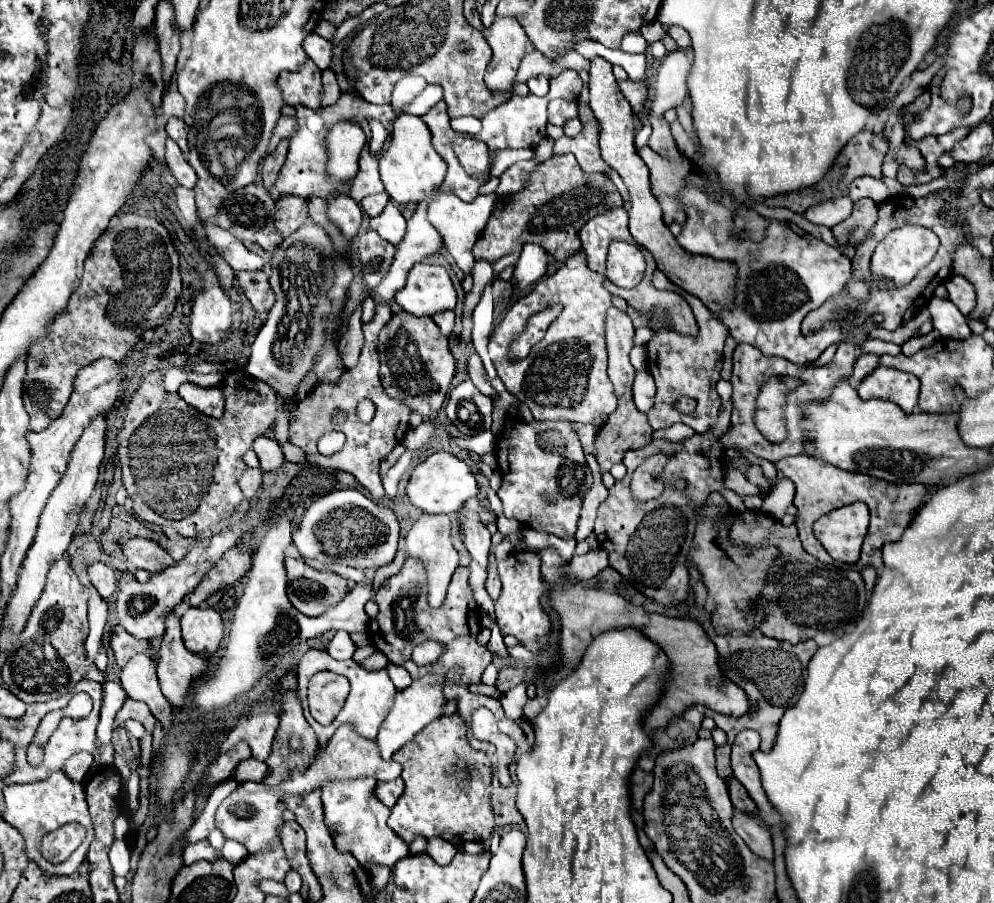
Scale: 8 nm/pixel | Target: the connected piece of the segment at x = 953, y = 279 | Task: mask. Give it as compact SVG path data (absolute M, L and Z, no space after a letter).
M952 274L944 282L944 286L948 290L948 298L958 306L958 310L964 316L968 316L976 306L976 288L974 288L974 284L968 278L960 276L960 274Z

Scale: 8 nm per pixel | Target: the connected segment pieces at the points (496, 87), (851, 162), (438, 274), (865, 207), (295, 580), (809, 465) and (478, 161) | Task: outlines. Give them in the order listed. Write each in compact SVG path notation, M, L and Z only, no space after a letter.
M496 18L486 30L486 40L492 48L492 60L486 68L484 82L492 92L508 92L528 50L528 36L518 20Z
M864 130L856 134L848 146L844 148L844 160L848 162L846 172L838 172L838 186L834 188L834 196L844 196L850 182L860 176L872 176L882 178L882 162L888 152L888 142L880 136L874 136L872 132Z
M414 264L406 286L396 292L396 304L414 316L432 316L442 310L454 310L456 290L442 266Z
M862 198L854 204L854 210L848 220L836 224L832 228L834 240L840 246L852 246L856 248L860 242L864 242L872 230L872 226L878 220L878 206L874 200Z
M286 558L284 566L286 566L286 576L288 576L288 584L286 584L288 600L304 616L320 616L328 608L338 604L344 598L344 594L348 594L348 582L334 572L318 572L306 566L300 558Z
M798 454L798 456L786 456L782 460L776 462L776 482L788 478L794 482L796 486L796 498L794 498L794 506L798 510L796 514L796 526L798 526L798 532L800 532L800 540L802 540L802 546L808 554L812 554L814 558L826 562L826 564L836 564L836 560L832 560L832 556L828 556L828 552L824 550L824 546L816 540L816 536L812 534L812 524L836 510L836 508L842 508L846 504L852 504L852 502L864 502L870 510L870 526L868 526L868 536L864 540L864 546L862 546L862 554L860 554L860 560L852 566L846 566L846 568L854 568L854 570L860 570L862 566L870 566L874 564L874 554L880 554L880 548L882 544L888 540L892 540L892 530L896 526L896 520L898 520L898 514L894 514L894 504L898 502L898 496L902 492L900 486L896 484L888 484L886 480L876 480L868 474L860 474L860 472L848 472L848 470L840 470L828 462L822 462L820 458L814 458L814 456L808 456L808 454Z
M458 136L454 140L454 152L468 174L480 174L480 172L488 170L490 154L488 154L488 148L484 142Z

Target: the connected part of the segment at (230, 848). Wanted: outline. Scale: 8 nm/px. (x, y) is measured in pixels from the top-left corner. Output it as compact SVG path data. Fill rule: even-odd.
M226 840L226 844L224 844L224 848L222 848L220 856L222 856L222 858L226 858L228 862L238 864L238 862L242 862L242 860L248 856L248 852L246 852L246 848L244 848L244 846L240 846L240 842Z

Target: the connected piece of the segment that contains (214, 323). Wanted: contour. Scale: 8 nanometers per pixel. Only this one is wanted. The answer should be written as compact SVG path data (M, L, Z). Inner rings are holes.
M208 288L194 300L190 316L190 334L202 344L218 344L228 338L232 326L232 302L220 288Z

